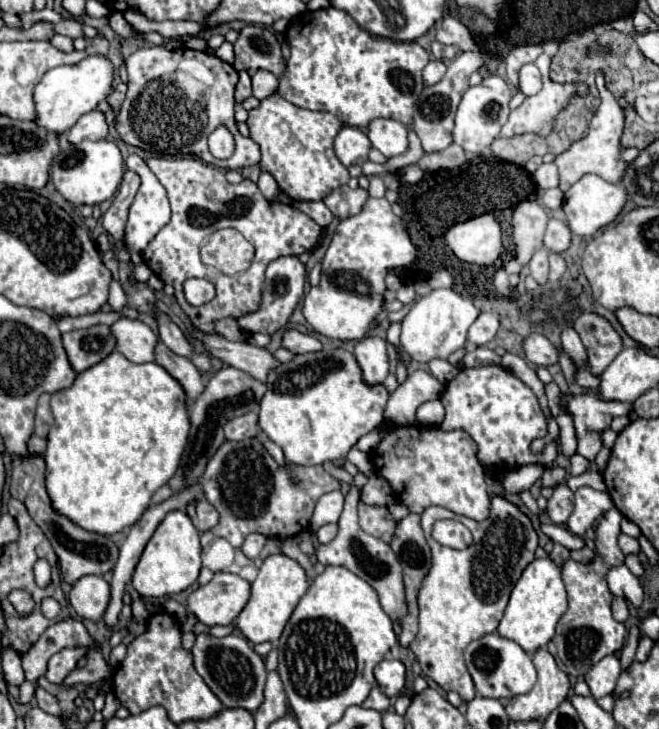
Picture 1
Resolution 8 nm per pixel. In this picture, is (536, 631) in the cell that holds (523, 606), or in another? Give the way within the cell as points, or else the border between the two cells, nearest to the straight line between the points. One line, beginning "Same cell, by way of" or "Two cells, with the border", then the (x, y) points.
Same cell, by way of (523, 620)

